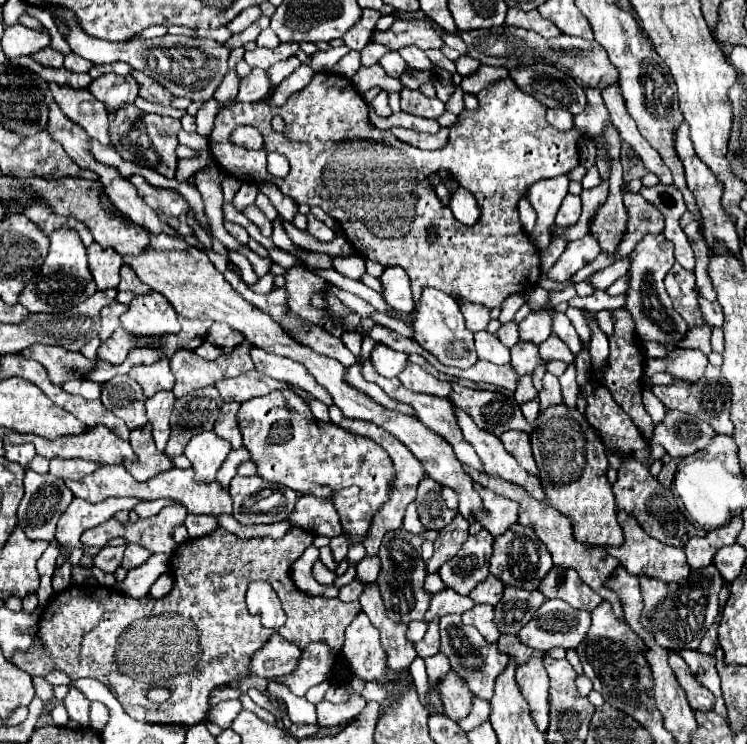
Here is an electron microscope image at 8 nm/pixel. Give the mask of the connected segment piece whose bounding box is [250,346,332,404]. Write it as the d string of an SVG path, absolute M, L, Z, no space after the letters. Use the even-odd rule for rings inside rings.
M256 346L250 348L250 358L254 360L256 370L268 374L270 378L292 382L292 384L304 388L306 392L310 392L312 396L316 396L320 402L332 404L330 394L320 384L314 382L314 378L306 372L306 368L302 364L298 364L298 362L294 362L290 358L268 354L268 352L264 352L262 348L256 348Z

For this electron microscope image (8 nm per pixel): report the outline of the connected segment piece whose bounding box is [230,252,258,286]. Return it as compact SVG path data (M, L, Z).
M230 252L230 262L234 262L240 270L242 270L242 278L244 278L244 282L246 284L256 284L258 282L258 276L256 276L256 272L252 270L252 264L242 256L242 254L238 254L238 252Z

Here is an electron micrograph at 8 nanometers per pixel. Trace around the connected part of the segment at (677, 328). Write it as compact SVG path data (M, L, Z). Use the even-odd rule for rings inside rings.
M646 234L636 248L630 254L630 286L626 290L626 304L624 308L630 312L634 324L636 324L636 334L640 340L656 340L656 342L676 342L682 340L684 334L688 332L686 320L678 316L678 312L672 308L670 296L664 288L664 276L674 264L674 244L664 238L664 234Z

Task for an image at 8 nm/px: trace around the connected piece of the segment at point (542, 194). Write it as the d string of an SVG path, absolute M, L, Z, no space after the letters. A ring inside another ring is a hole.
M566 176L538 180L526 190L526 198L530 200L530 204L534 206L534 210L538 214L538 222L532 232L532 240L540 250L544 250L550 244L550 226L554 224L556 212L566 194L568 194Z

